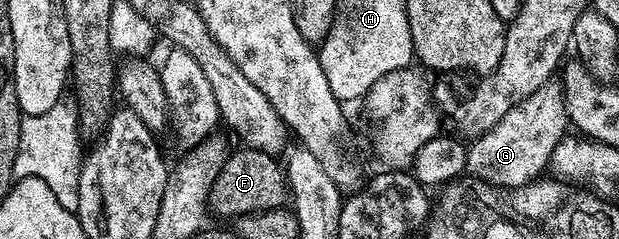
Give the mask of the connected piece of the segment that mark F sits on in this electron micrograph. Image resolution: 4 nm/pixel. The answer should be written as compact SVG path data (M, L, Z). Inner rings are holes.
M247 146L241 149L231 153L209 192L207 207L212 216L251 216L271 208L283 208L289 199L288 178L281 161Z

